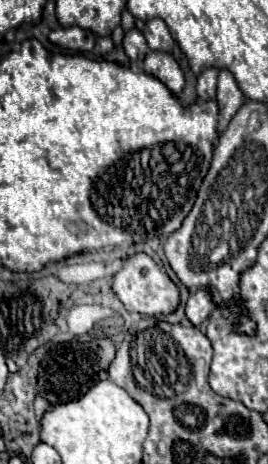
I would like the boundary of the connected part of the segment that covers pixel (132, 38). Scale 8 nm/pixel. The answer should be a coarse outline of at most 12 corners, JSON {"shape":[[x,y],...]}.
{"shape":[[140,29],[126,31],[122,47],[132,63],[150,51]]}

